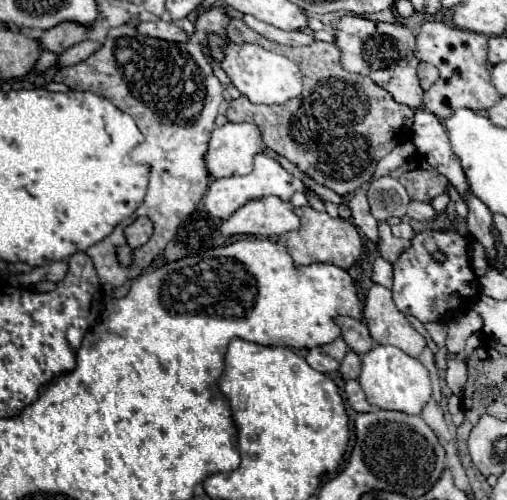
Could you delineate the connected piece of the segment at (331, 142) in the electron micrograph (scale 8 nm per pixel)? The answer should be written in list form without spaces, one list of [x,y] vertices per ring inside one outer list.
[[[232,20],[230,22],[228,40],[238,42],[238,44],[252,42],[252,44],[264,46],[268,50],[278,50],[280,54],[284,54],[286,58],[296,62],[298,68],[304,74],[304,90],[298,98],[294,98],[294,100],[290,100],[282,106],[258,106],[258,104],[250,104],[248,98],[230,100],[230,108],[228,108],[228,114],[226,114],[228,120],[230,122],[254,122],[260,128],[262,140],[270,150],[288,158],[300,172],[304,172],[316,184],[326,186],[326,188],[334,190],[340,196],[346,196],[348,192],[360,188],[360,184],[370,180],[370,176],[374,172],[372,164],[378,162],[380,158],[384,158],[384,154],[392,152],[392,148],[398,144],[396,132],[398,132],[398,128],[402,128],[400,116],[402,114],[414,114],[412,108],[406,108],[404,104],[398,104],[384,88],[380,88],[368,76],[346,72],[340,64],[340,50],[334,44],[316,42],[316,44],[310,44],[310,46],[304,46],[304,48],[272,44],[270,40],[262,38],[258,32],[252,32],[242,20]]]

